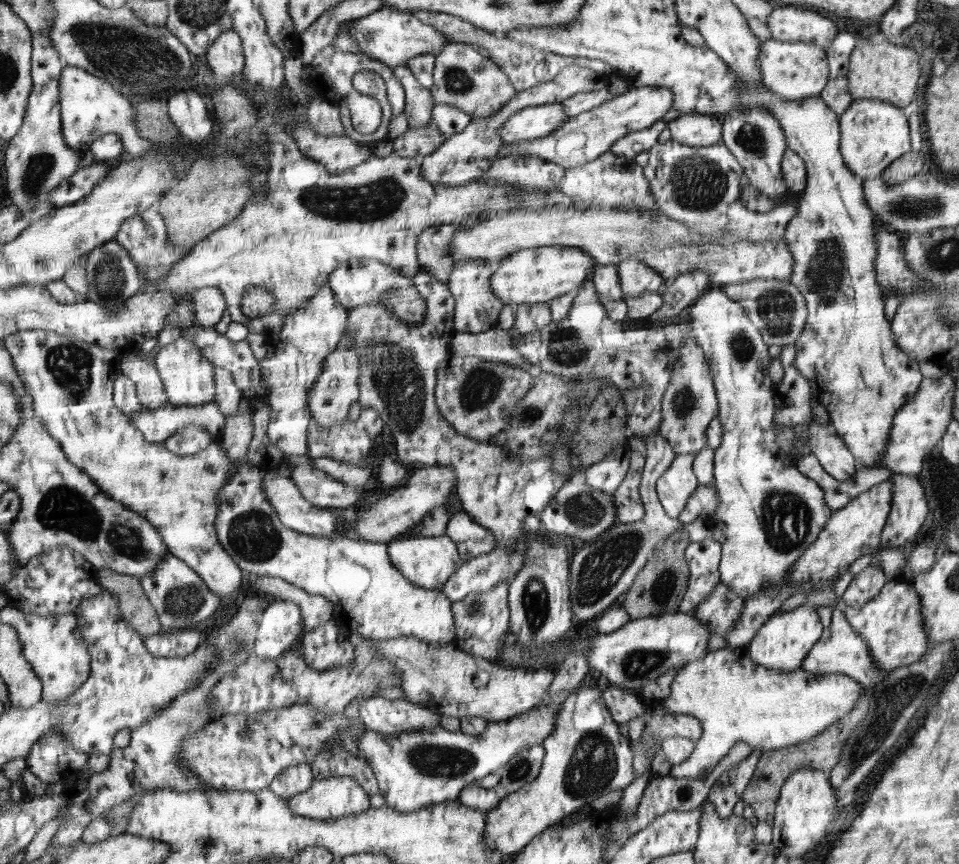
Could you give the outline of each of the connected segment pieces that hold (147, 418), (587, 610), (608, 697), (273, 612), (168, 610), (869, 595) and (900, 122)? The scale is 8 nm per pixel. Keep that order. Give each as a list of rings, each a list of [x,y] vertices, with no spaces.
[[[212,401],[202,406],[180,406],[180,407],[158,407],[144,408],[141,412],[136,412],[128,420],[134,424],[135,428],[142,433],[147,441],[152,443],[164,444],[176,432],[188,426],[200,426],[211,433],[211,437],[215,442],[219,441],[225,426],[224,414],[221,414],[220,408]]]
[[[651,434],[644,439],[646,442],[646,460],[642,480],[639,486],[641,500],[645,507],[645,516],[638,522],[628,523],[626,526],[616,522],[612,527],[599,534],[594,541],[581,544],[572,555],[571,568],[571,598],[579,625],[593,620],[612,607],[614,600],[620,594],[626,593],[634,582],[636,575],[646,564],[654,546],[665,540],[680,527],[688,532],[691,542],[701,542],[712,532],[706,528],[706,521],[702,517],[694,522],[682,524],[678,519],[667,516],[656,494],[656,481],[672,466],[677,453],[671,448],[668,440],[658,434]]]
[[[608,685],[604,689],[604,701],[607,702],[608,709],[611,710],[616,724],[622,724],[639,716],[647,716],[642,701],[633,694],[628,694],[626,690],[618,686]]]
[[[273,599],[259,620],[254,655],[276,660],[299,643],[305,618],[298,604]]]
[[[168,554],[168,558],[160,562],[160,566],[152,571],[152,575],[140,578],[144,592],[155,606],[159,620],[165,630],[192,629],[198,622],[208,620],[220,606],[220,596],[216,595],[204,580],[196,574],[183,560]]]
[[[870,565],[861,570],[845,588],[842,598],[848,607],[861,607],[874,598],[887,583],[882,567]]]
[[[853,100],[850,106],[839,115],[839,129],[839,147],[846,167],[863,180],[883,177],[895,160],[912,150],[908,120],[903,109],[884,100]]]

